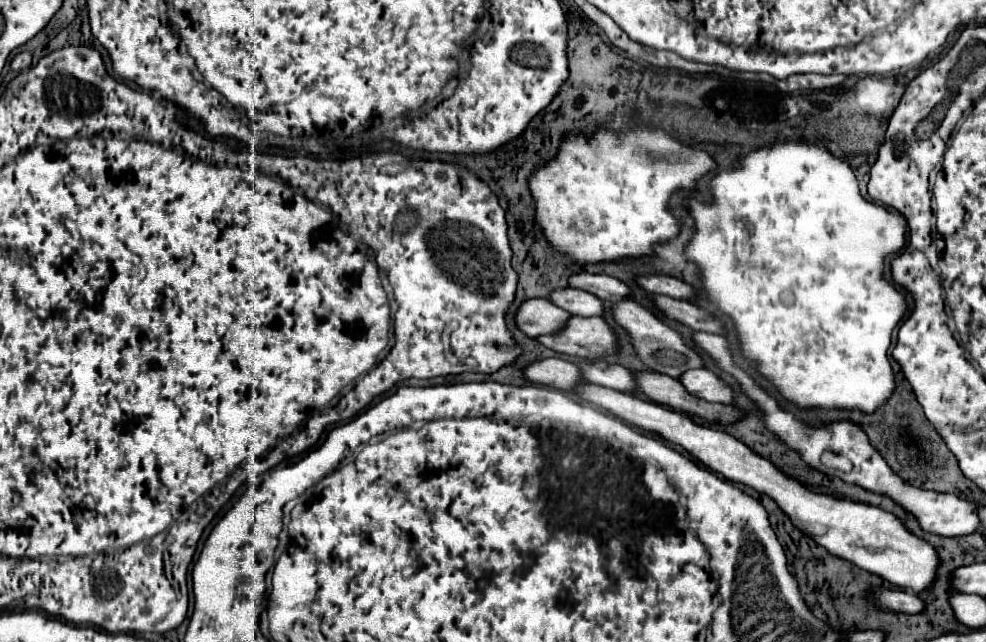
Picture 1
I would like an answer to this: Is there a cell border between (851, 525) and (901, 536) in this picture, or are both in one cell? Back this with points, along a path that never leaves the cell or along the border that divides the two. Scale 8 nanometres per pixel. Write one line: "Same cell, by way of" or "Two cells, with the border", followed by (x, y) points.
Same cell, by way of (874, 526)

